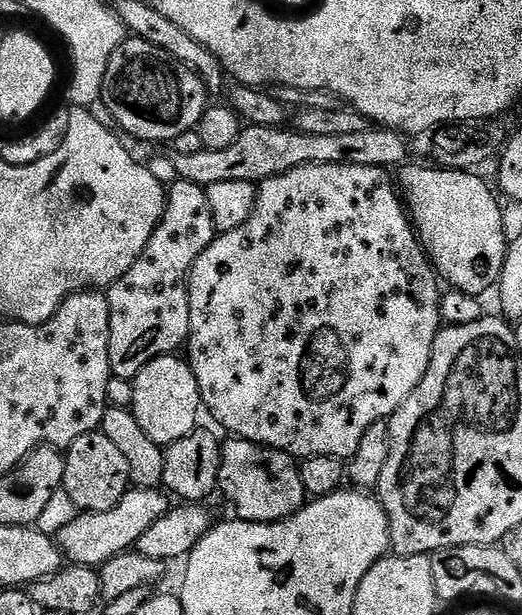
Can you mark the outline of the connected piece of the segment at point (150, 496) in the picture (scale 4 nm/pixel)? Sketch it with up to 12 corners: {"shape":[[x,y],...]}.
{"shape":[[132,487],[104,512],[80,511],[57,537],[71,564],[100,569],[132,551],[169,510]]}

